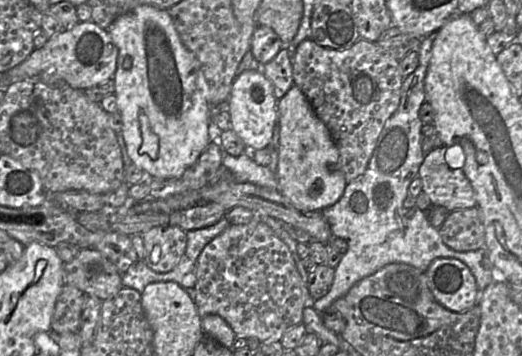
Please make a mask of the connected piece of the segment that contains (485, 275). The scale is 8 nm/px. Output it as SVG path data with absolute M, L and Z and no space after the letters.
M433 32L421 39L418 48L419 65L403 79L399 106L386 121L365 172L346 184L343 195L335 204L321 210L333 237L344 239L348 248L334 270L329 291L314 302L313 308L319 313L324 313L355 283L390 263L405 263L426 272L437 258L456 258L469 267L479 292L497 278L495 271L483 266L486 247L465 252L452 250L442 241L439 230L429 223L424 210L416 205L407 209L404 207L404 201L409 195L408 187L418 175L426 156L421 148L423 123L419 112L426 100L425 78L436 35L437 32Z

